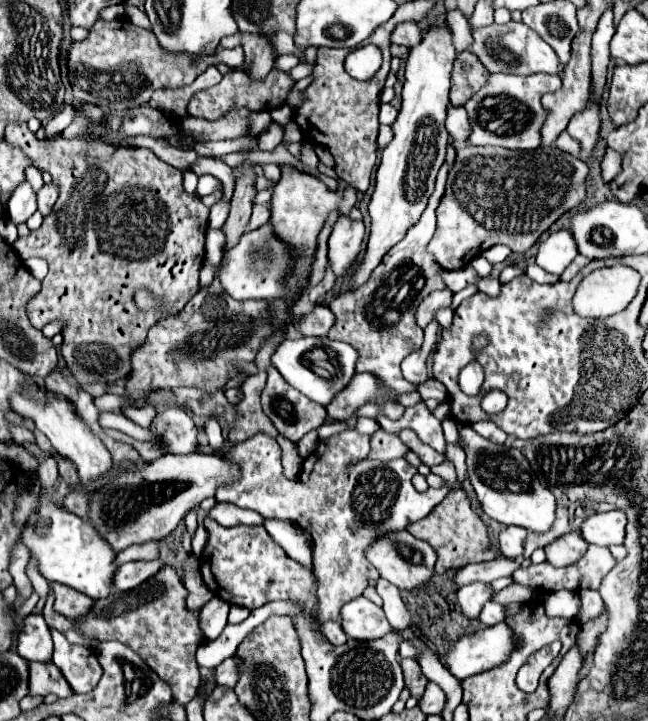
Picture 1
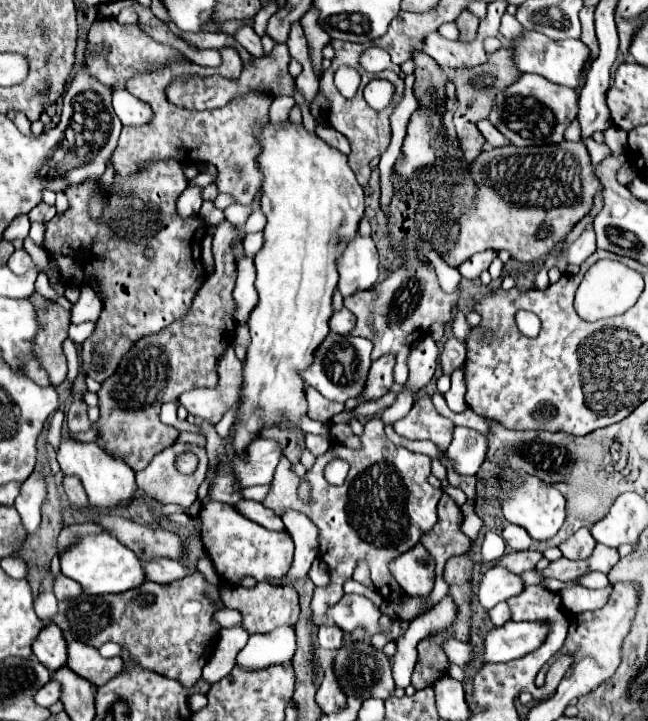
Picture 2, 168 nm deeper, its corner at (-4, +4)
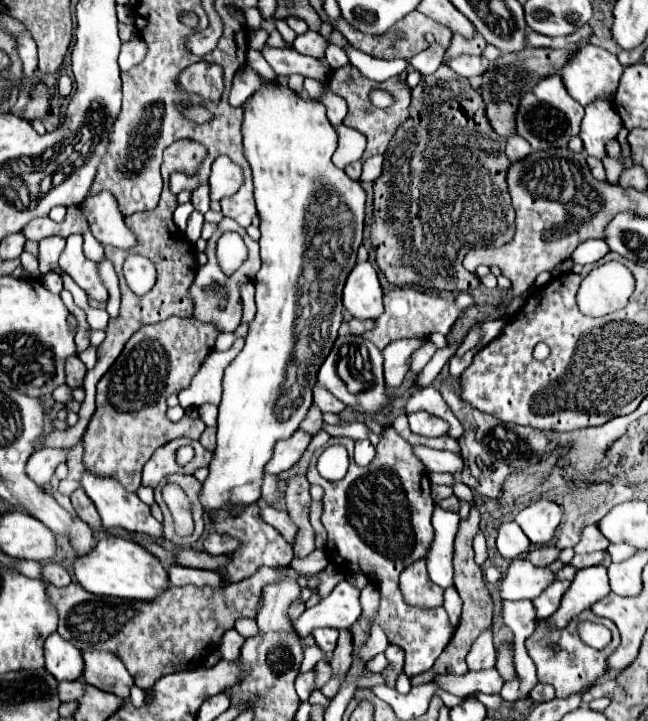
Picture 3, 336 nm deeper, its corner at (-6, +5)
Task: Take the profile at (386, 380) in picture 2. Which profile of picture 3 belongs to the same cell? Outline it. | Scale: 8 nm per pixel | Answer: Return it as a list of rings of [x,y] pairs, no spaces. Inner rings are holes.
[[[414,338],[414,340],[398,340],[398,342],[392,342],[390,346],[386,346],[386,350],[382,352],[386,386],[398,388],[402,384],[402,380],[410,368],[410,356],[422,344],[424,344],[424,340]]]

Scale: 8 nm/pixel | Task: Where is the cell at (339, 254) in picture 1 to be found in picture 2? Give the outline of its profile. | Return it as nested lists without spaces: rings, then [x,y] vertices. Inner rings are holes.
[[[356,235],[354,241],[350,241],[338,261],[338,273],[340,273],[340,281],[338,281],[338,289],[344,297],[350,297],[358,291],[366,291],[372,289],[376,279],[378,279],[378,253],[376,253],[376,245],[370,237],[362,237]]]

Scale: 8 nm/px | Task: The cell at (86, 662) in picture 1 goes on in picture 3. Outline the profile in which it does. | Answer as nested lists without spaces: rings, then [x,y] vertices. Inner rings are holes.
[[[88,650],[84,658],[84,680],[104,692],[112,692],[120,698],[130,696],[130,686],[134,684],[130,672],[118,656],[104,650]]]

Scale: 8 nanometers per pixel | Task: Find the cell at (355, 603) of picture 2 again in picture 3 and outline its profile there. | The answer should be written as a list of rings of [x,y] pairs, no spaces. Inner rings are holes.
[[[344,580],[326,598],[322,598],[320,604],[304,610],[300,618],[292,620],[292,626],[300,642],[304,642],[304,638],[314,628],[320,628],[320,626],[348,630],[362,612],[358,596],[360,596],[360,590]]]

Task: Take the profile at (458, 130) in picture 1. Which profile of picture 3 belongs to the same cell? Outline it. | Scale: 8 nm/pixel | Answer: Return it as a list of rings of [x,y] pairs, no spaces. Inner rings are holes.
[[[512,134],[506,138],[506,156],[512,162],[516,162],[518,158],[524,158],[526,154],[530,154],[530,150],[532,150],[530,144],[524,138],[520,138],[518,134]]]

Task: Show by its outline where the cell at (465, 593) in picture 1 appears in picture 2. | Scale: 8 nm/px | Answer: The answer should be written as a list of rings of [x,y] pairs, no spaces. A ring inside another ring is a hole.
[[[494,565],[482,575],[478,599],[486,609],[492,609],[500,601],[508,601],[510,597],[516,597],[524,591],[524,581],[520,575],[512,571],[504,571],[504,567]]]

